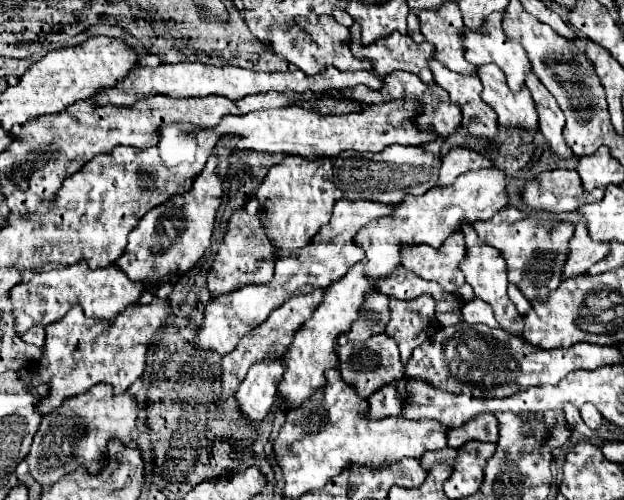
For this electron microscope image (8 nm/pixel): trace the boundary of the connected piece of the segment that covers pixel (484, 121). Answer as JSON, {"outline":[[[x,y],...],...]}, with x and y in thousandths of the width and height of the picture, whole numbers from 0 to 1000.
{"outline":[[[688,118],[688,138],[694,146],[697,166],[716,178],[723,198],[739,210],[742,222],[739,250],[764,274],[790,278],[796,270],[796,226],[780,206],[774,206],[771,198],[774,174],[764,146],[736,150],[707,130],[707,122],[700,118]]]}

